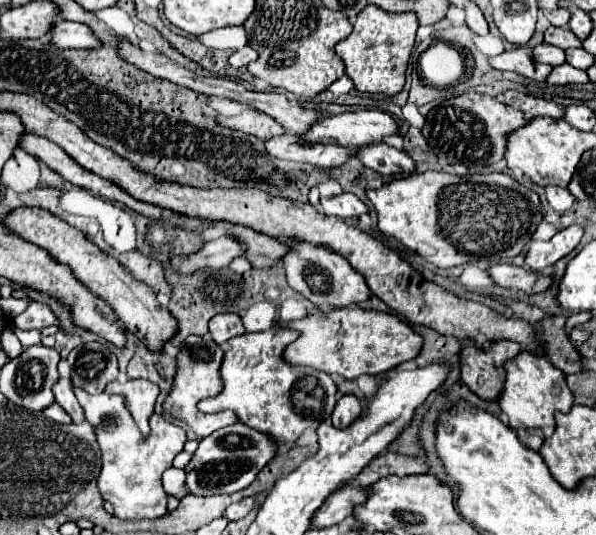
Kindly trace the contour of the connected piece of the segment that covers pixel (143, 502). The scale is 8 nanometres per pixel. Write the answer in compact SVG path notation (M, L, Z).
M72 386L80 406L84 408L86 422L92 424L100 450L102 450L102 472L98 476L98 490L104 500L112 504L112 510L120 518L160 518L166 510L166 492L162 488L162 472L172 466L174 456L184 448L186 432L180 426L170 424L162 416L152 416L152 432L148 440L140 440L140 432L124 408L124 400L112 394L88 394Z

